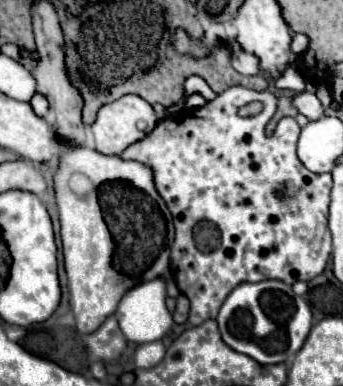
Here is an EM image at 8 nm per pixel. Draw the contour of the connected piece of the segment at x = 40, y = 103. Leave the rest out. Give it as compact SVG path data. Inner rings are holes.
M36 94L36 96L30 100L30 104L32 104L32 108L34 108L34 112L36 112L38 116L48 116L50 106L48 106L48 100L46 100L42 94Z

